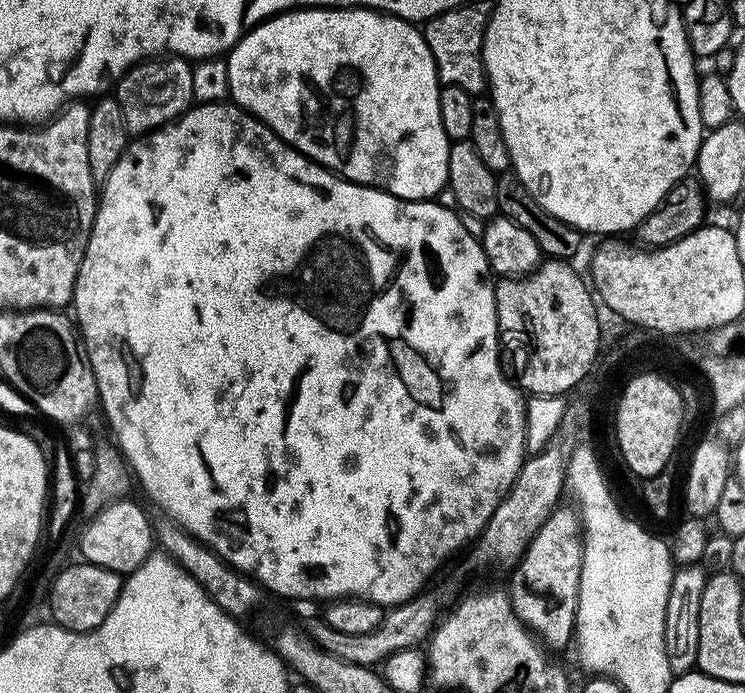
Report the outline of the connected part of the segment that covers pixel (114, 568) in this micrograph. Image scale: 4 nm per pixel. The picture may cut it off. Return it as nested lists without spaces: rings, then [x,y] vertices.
[[[131,499],[116,500],[113,504],[107,504],[91,517],[92,520],[84,528],[80,536],[80,552],[85,561],[89,564],[97,564],[108,568],[112,572],[130,574],[135,568],[141,568],[144,561],[154,552],[154,524],[148,521],[148,516],[136,504],[131,504]]]

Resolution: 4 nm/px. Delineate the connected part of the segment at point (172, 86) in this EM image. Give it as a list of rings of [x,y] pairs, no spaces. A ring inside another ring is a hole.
[[[149,58],[137,63],[120,77],[114,88],[116,101],[122,106],[122,118],[126,118],[129,133],[147,134],[156,128],[171,124],[177,116],[184,115],[193,103],[192,99],[192,64],[184,58]]]

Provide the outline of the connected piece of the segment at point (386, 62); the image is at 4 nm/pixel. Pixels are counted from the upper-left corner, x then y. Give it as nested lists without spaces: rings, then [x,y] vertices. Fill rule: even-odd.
[[[297,8],[270,16],[260,21],[255,28],[247,29],[240,41],[227,53],[226,59],[231,99],[245,112],[272,129],[284,143],[291,148],[297,148],[308,159],[332,169],[345,180],[380,188],[383,192],[394,194],[399,200],[431,200],[445,191],[450,141],[446,130],[442,130],[442,114],[438,114],[438,98],[442,85],[436,75],[436,63],[430,54],[430,46],[424,41],[423,31],[415,23],[374,8]]]

